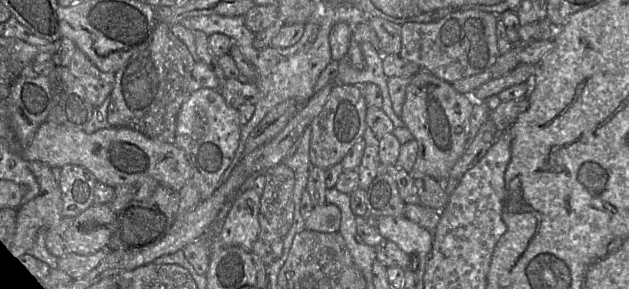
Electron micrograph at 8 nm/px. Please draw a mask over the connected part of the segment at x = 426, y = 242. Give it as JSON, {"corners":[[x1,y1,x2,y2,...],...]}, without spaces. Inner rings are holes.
{"corners":[[404,216,377,218,375,228,388,241,394,242,409,256,430,255,433,246,433,232,430,232]]}

